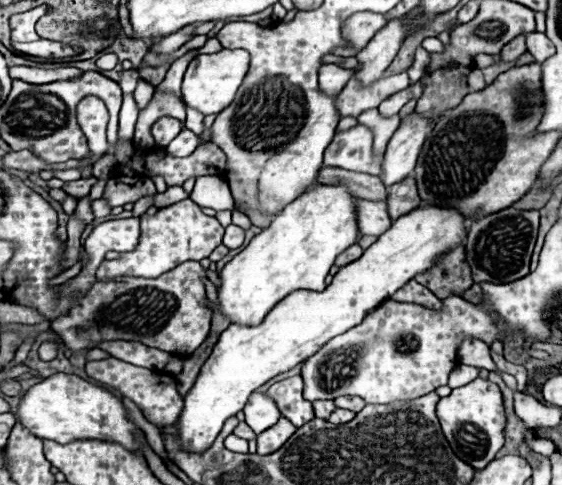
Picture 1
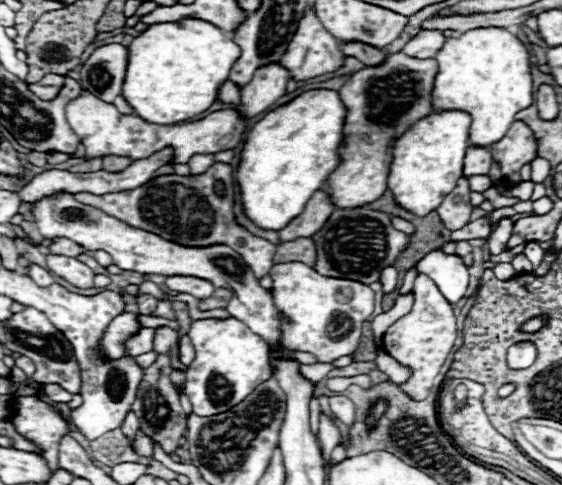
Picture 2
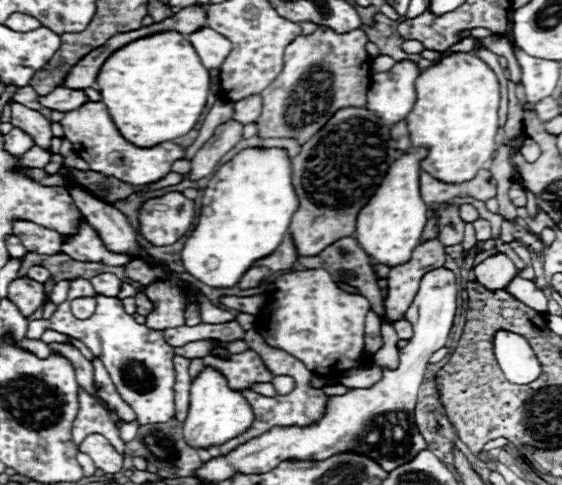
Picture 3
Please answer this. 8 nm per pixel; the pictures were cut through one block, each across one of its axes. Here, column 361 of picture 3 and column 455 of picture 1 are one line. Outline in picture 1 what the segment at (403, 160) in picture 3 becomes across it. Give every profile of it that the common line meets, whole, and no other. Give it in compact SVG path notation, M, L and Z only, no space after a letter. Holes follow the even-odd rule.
M420 206L392 222L388 232L364 250L360 260L340 268L326 290L292 292L268 312L260 326L228 326L228 330L220 334L206 364L202 364L194 388L186 392L184 408L172 424L178 430L180 446L192 454L206 452L214 444L228 416L236 416L256 388L304 362L334 336L360 324L368 312L378 308L408 280L432 268L440 254L464 244L464 238L464 216L456 210Z

